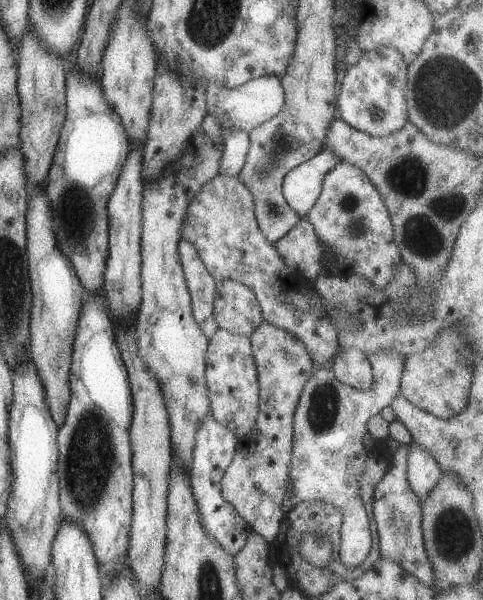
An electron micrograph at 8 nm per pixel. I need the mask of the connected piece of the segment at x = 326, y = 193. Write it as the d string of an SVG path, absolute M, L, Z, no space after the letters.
M347 161L337 162L323 176L321 192L304 217L313 226L322 250L335 256L329 264L324 265L326 268L322 273L337 278L361 274L377 288L377 292L383 290L395 276L395 266L401 260L393 240L388 210L378 190L357 166Z

